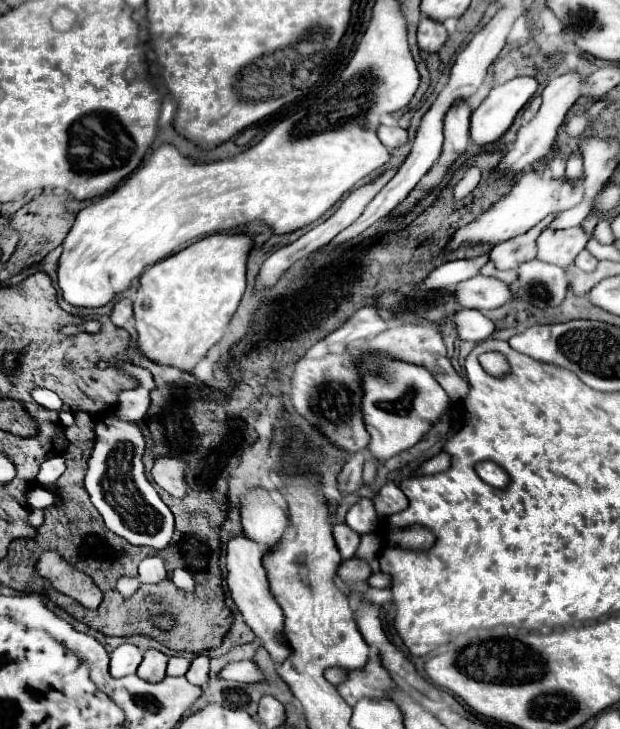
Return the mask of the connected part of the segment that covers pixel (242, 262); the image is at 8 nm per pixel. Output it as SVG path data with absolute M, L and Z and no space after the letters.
M212 234L150 266L140 278L140 288L134 300L134 320L140 352L156 364L192 372L194 366L208 354L208 350L220 342L230 318L240 304L240 298L246 290L246 260L250 248L252 240L246 234Z

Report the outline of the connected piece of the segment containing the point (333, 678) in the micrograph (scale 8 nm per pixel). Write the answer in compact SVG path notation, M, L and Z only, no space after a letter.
M328 668L328 670L324 672L324 676L326 676L326 680L328 680L330 684L338 686L338 684L342 684L342 682L348 678L348 672L346 672L344 668Z

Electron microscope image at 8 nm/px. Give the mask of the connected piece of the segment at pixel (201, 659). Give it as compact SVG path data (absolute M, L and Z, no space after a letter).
M200 654L200 656L192 658L190 670L186 672L186 680L196 686L204 686L208 682L208 656Z

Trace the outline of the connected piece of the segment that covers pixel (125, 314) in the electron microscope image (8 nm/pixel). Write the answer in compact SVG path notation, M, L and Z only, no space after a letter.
M120 300L114 304L114 310L112 310L112 322L116 326L124 326L130 318L132 318L132 302L130 300Z

